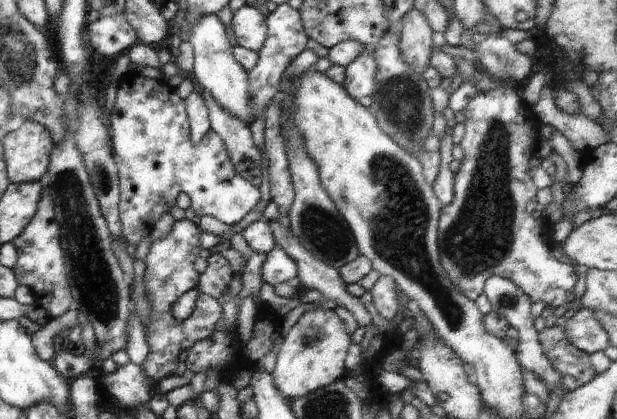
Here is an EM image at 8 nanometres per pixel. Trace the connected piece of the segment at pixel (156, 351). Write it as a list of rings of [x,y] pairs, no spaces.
[[[188,219],[174,222],[172,230],[150,244],[145,258],[146,270],[144,284],[150,292],[150,314],[145,325],[145,337],[150,354],[142,362],[142,372],[146,380],[154,388],[163,378],[174,375],[180,360],[178,356],[183,350],[190,348],[195,342],[210,338],[215,331],[216,323],[223,318],[223,308],[210,295],[199,293],[192,314],[184,319],[174,318],[171,306],[179,297],[189,290],[199,288],[199,276],[194,262],[200,257],[200,235],[202,231]]]

